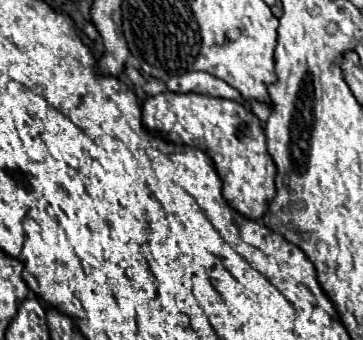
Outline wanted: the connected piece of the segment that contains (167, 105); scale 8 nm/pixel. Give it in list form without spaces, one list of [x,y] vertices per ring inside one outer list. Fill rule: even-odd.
[[[166,91],[144,101],[142,125],[170,143],[204,151],[222,179],[222,195],[226,203],[240,215],[260,221],[268,211],[268,205],[276,195],[276,165],[266,151],[266,137],[260,119],[242,103],[198,93],[182,95]]]

